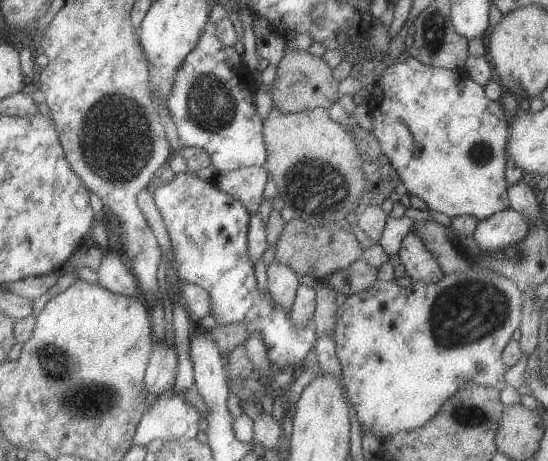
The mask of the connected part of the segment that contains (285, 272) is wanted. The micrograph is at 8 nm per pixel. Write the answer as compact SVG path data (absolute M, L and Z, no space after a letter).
M273 261L266 269L267 274L267 293L272 302L281 306L287 313L291 306L299 287L297 274L286 265Z

